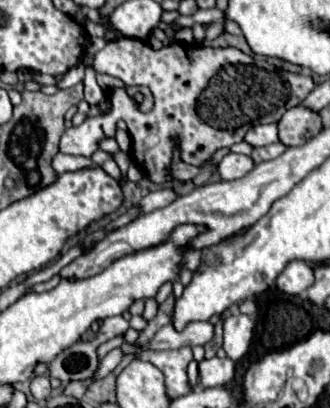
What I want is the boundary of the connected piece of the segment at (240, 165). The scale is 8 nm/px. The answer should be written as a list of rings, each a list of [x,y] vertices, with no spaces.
[[[228,153],[220,163],[218,163],[218,173],[222,175],[224,181],[240,179],[244,173],[250,173],[254,169],[254,161],[248,155],[238,155],[238,153]]]

